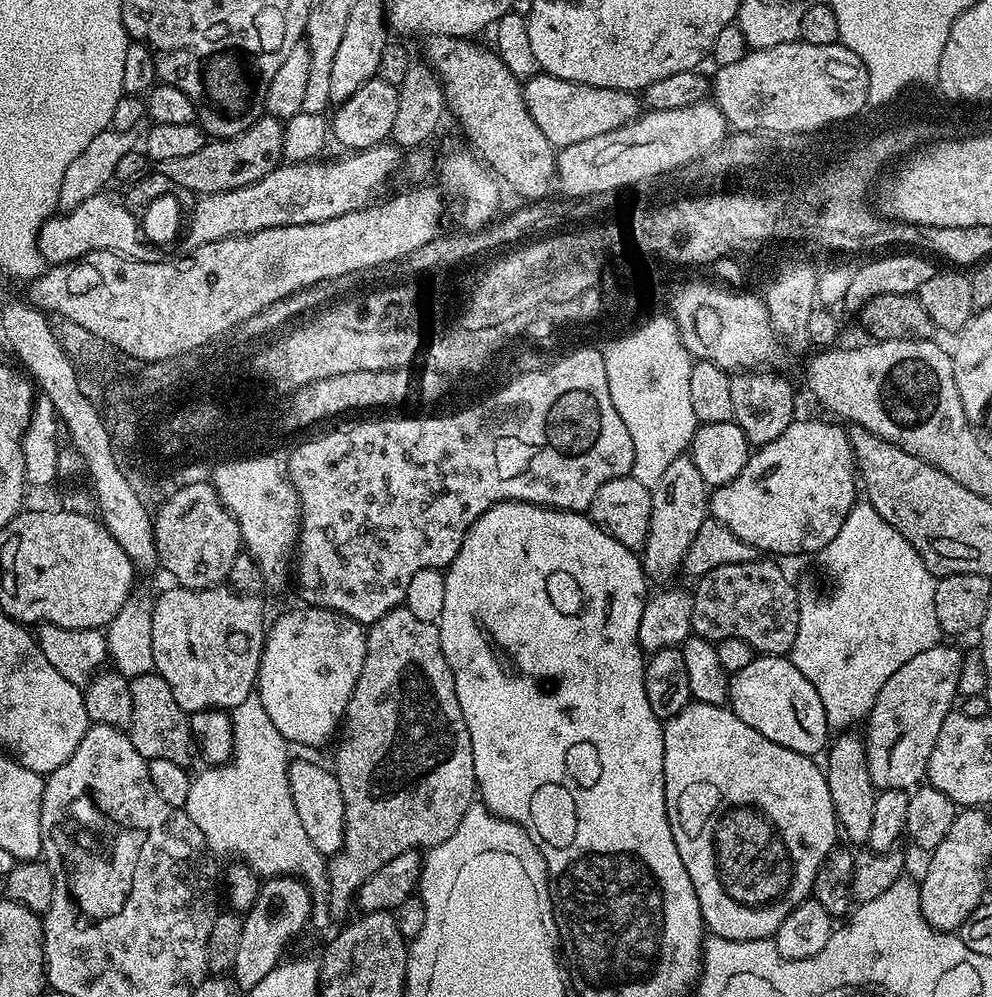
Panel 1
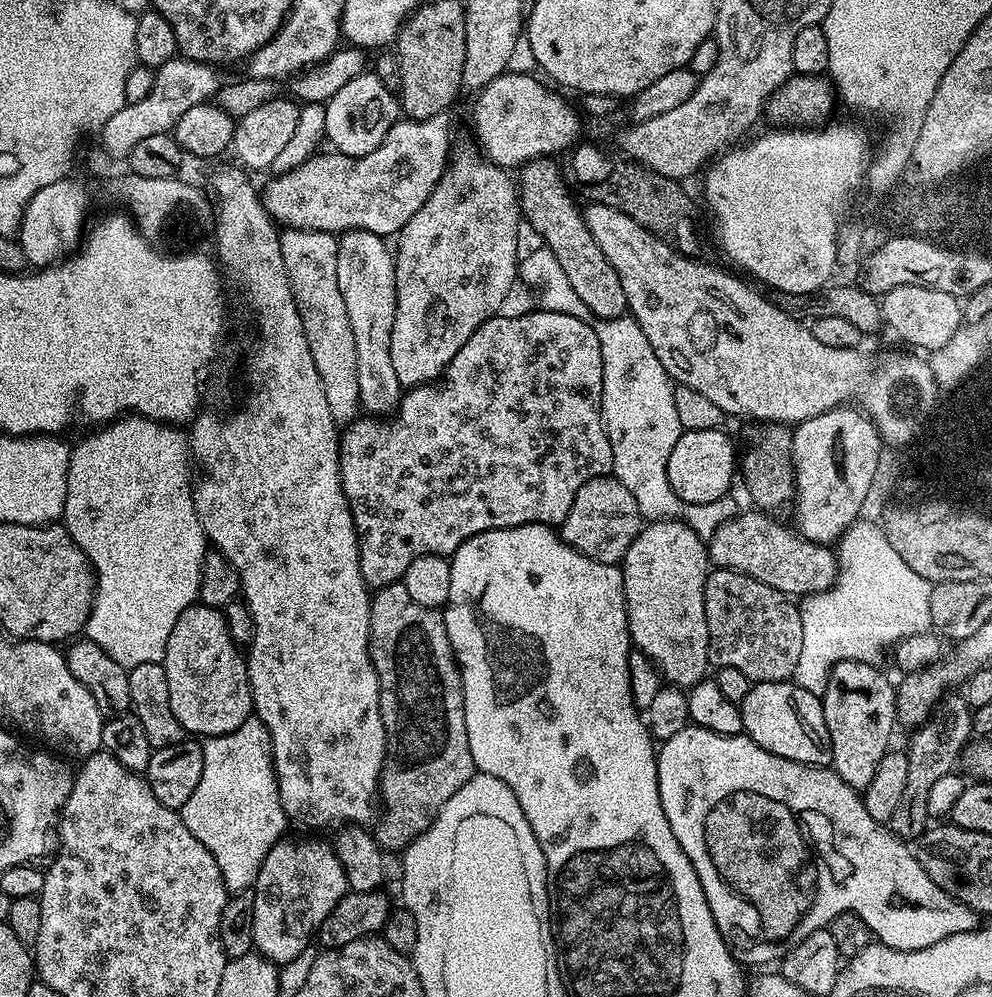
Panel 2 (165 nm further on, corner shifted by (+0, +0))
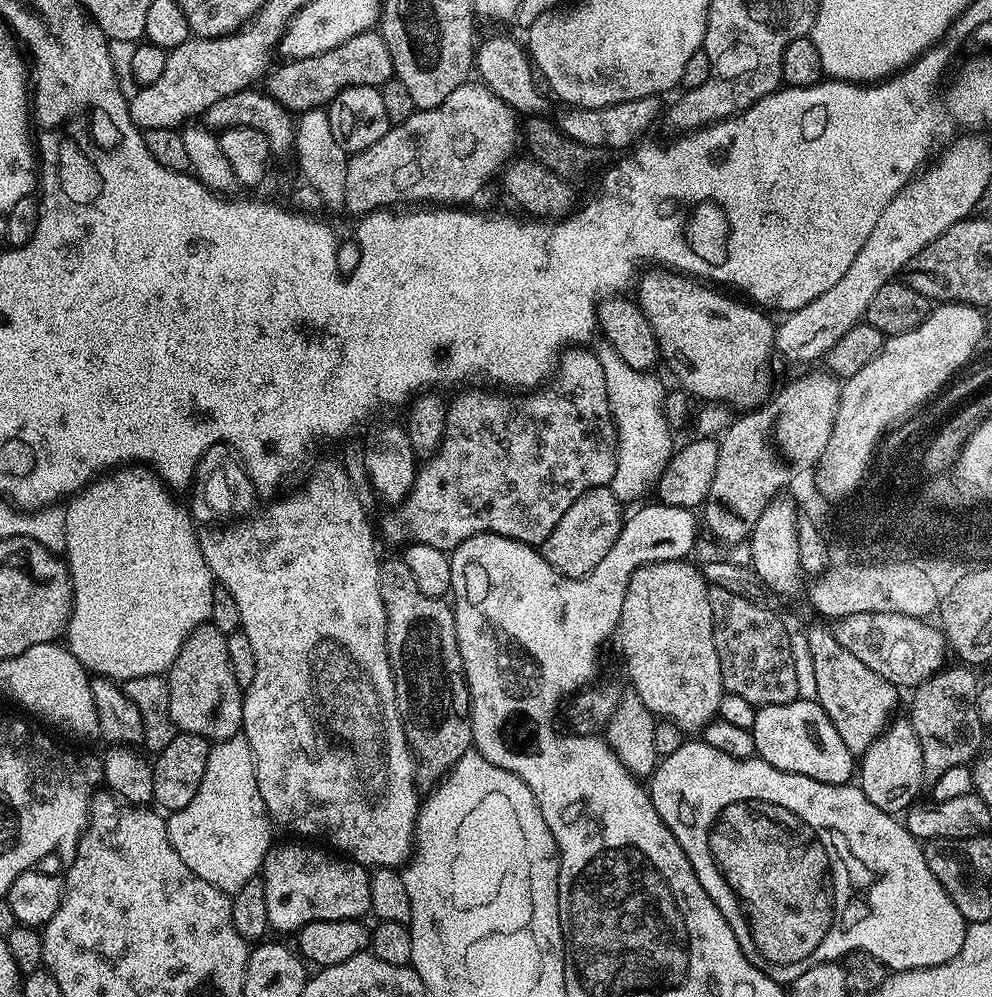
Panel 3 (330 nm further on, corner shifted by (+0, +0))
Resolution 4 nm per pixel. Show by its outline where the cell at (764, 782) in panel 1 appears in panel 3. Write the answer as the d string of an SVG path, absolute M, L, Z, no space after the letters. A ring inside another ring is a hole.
M692 738L678 746L674 754L663 757L657 763L656 771L650 777L650 795L662 822L666 822L678 846L682 846L694 874L698 874L702 890L710 894L714 906L722 910L722 918L730 922L730 930L734 930L734 938L738 938L742 954L746 954L749 962L772 980L794 981L798 974L806 974L810 966L843 961L851 952L870 954L892 972L910 972L915 968L933 968L950 962L956 957L958 950L962 950L966 931L965 918L958 906L950 902L950 894L942 890L938 878L930 874L921 841L911 836L895 815L878 810L878 806L874 806L874 802L870 802L870 798L866 798L864 791L855 783L827 784L809 776L778 770L759 758L730 758L728 754L722 754L722 750L714 750L714 746L704 743L703 739Z

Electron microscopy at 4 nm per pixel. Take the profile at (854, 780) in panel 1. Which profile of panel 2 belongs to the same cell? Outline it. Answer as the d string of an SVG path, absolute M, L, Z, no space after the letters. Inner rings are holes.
M840 661L833 666L822 695L826 730L832 747L831 769L846 786L863 790L870 786L878 762L889 752L888 739L898 728L896 688L878 670L875 663Z

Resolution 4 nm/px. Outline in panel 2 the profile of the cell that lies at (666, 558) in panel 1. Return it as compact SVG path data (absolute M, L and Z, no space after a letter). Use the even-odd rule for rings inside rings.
M654 520L645 523L630 542L622 561L624 574L624 601L628 615L628 633L632 635L635 651L646 654L656 663L656 669L669 685L685 690L693 688L709 671L708 627L704 587L710 571L708 545L705 537L688 523L675 520Z

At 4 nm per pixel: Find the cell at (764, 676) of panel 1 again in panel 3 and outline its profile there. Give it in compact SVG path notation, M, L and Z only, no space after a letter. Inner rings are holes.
M796 699L789 704L775 704L756 709L754 726L750 729L756 747L756 756L778 770L786 770L794 774L802 774L827 784L846 784L854 776L854 754L846 750L846 742L838 738L838 730L824 713L824 707L816 700Z

